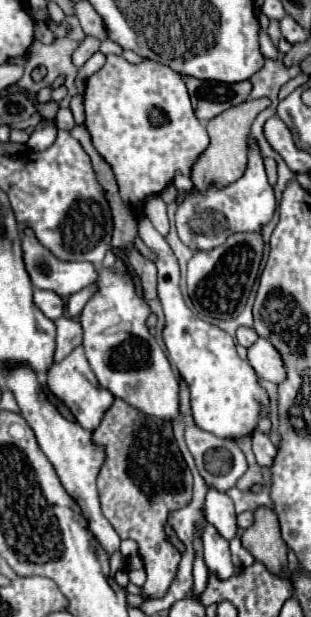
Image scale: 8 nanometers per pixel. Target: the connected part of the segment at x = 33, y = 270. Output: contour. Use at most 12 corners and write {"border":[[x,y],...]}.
{"border":[[23,229],[23,259],[37,289],[63,299],[99,277],[93,263],[55,259]]}

